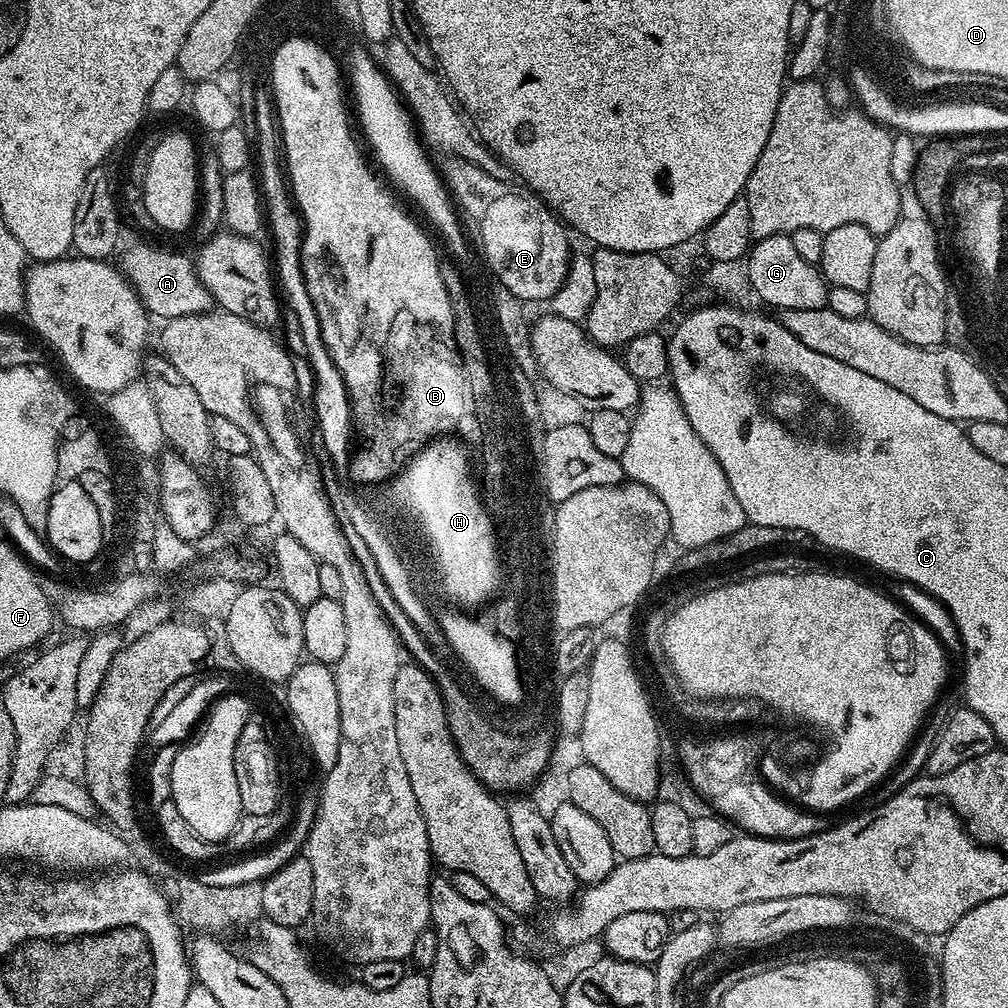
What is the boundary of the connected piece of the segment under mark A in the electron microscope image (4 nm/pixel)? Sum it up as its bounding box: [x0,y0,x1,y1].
[120,244,213,322]

